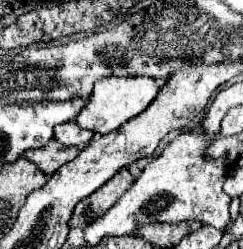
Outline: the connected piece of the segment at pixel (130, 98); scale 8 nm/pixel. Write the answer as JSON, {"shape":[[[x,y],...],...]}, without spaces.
{"shape":[[[105,77],[99,79],[93,87],[93,93],[87,101],[87,105],[77,115],[77,125],[81,129],[89,129],[95,133],[111,133],[119,129],[125,121],[139,115],[157,95],[159,85],[151,77]]]}

